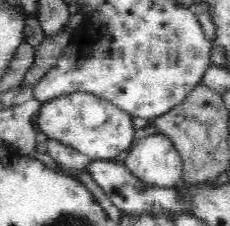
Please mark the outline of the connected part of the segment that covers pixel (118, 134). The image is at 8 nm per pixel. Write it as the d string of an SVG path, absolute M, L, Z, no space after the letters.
M78 92L43 102L35 116L34 124L50 141L86 154L92 160L109 161L133 144L135 129L130 117L127 112L106 100Z

